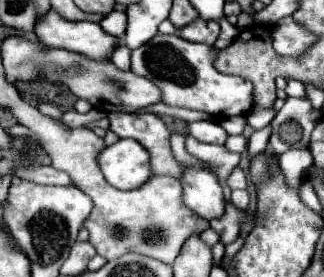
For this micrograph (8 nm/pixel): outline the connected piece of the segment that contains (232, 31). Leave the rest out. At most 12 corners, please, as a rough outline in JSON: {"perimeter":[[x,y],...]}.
{"perimeter":[[220,19],[222,31],[216,49],[224,49],[236,41],[240,29],[230,25],[226,19]]}

